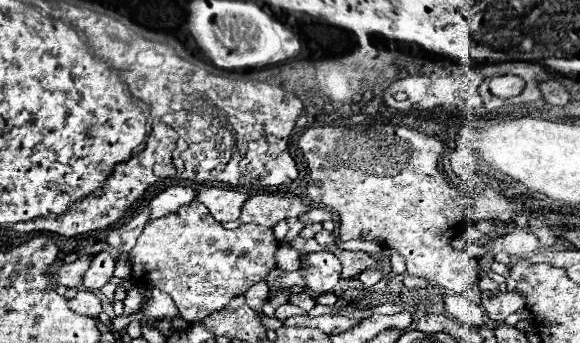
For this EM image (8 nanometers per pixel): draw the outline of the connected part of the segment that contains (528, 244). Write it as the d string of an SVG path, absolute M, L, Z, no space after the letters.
M516 228L504 236L492 238L490 244L486 244L486 248L496 250L496 252L502 250L502 252L508 252L510 256L528 258L540 248L540 242L530 228Z

